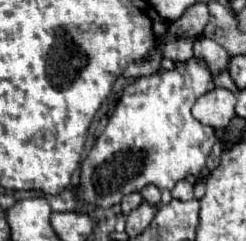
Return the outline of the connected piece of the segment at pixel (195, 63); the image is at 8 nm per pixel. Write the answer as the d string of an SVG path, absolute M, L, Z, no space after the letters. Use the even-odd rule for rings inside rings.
M191 58L185 64L175 64L169 72L143 76L131 82L123 90L107 128L81 164L75 200L105 210L119 204L121 196L139 192L147 184L155 184L159 190L171 190L189 174L197 176L205 168L205 160L217 138L213 128L193 118L191 108L199 96L213 90L211 78L207 64Z

